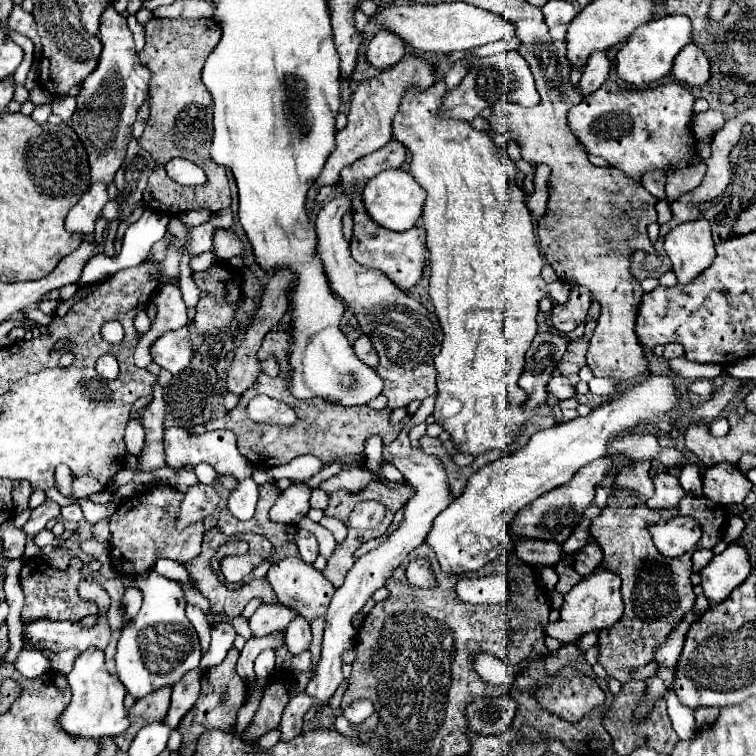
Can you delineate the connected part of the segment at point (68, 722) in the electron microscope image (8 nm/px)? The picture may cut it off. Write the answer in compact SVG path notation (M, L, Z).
M88 648L86 652L82 652L80 658L76 660L72 672L66 676L66 680L72 690L72 700L58 718L58 726L62 730L66 730L72 736L94 738L94 740L114 738L114 736L120 736L128 730L130 720L124 710L126 690L118 678L108 674L108 670L104 666L104 652L102 650Z

